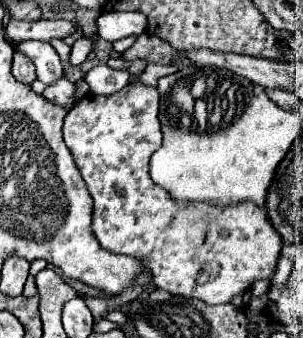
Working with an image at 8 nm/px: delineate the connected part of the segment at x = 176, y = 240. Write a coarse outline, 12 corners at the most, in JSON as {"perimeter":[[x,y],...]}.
{"perimeter":[[156,87],[86,95],[64,143],[106,251],[230,303],[282,239],[250,201],[180,207],[150,179]]}

